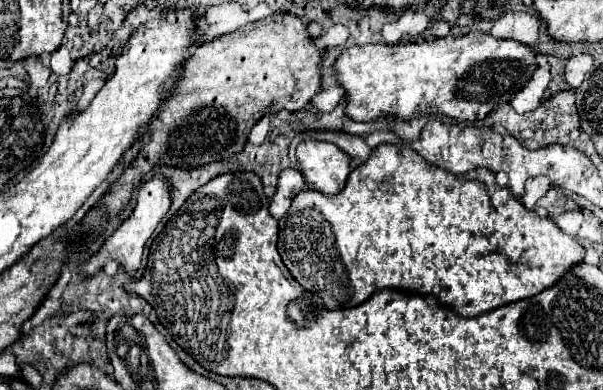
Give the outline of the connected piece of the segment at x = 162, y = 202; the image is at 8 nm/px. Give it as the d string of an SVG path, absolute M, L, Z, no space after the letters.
M151 178L147 180L139 192L137 192L137 206L133 210L133 214L129 216L129 220L125 220L103 244L103 248L83 266L83 272L87 276L99 272L109 260L119 260L123 268L127 270L137 270L139 268L139 262L141 262L141 254L143 254L143 248L145 248L145 242L149 240L149 236L155 232L157 224L161 222L161 218L167 214L171 206L171 198L169 198L169 188L165 186L165 182L161 182L161 178Z

